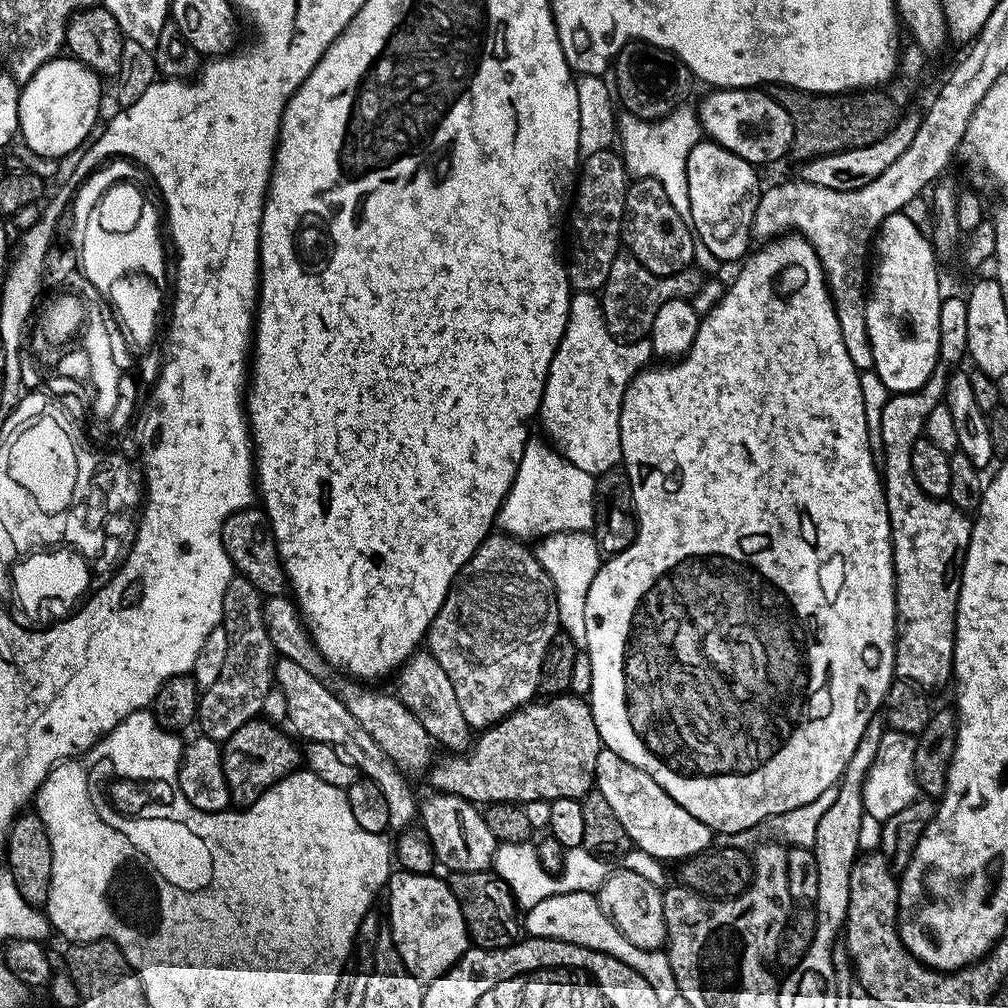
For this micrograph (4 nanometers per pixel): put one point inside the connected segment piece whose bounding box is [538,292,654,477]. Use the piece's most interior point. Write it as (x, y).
(580, 411)

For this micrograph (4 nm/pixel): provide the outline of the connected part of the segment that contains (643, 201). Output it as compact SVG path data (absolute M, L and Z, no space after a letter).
M642 177L629 183L624 203L622 244L643 268L662 277L683 273L695 258L695 252L690 252L690 241L693 239L694 233L690 225L674 210L674 205L660 182L653 177Z

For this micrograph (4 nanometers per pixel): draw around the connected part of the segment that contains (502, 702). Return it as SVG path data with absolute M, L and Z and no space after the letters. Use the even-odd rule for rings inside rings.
M490 534L478 550L474 550L452 583L426 637L427 651L438 658L438 666L446 670L458 697L458 706L462 706L462 714L466 714L466 722L473 730L489 728L537 695L542 662L553 638L558 635L561 615L554 582L550 574L542 570L535 551L525 541L515 536Z

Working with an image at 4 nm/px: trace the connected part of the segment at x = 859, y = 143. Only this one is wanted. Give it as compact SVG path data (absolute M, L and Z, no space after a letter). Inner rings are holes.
M781 88L771 89L771 98L786 110L792 120L791 155L797 156L797 161L813 160L816 156L829 156L836 152L843 152L848 148L865 148L870 142L878 142L898 119L898 108L888 104L884 96L848 96L844 104L836 104L836 100L816 100L816 96L800 96L800 92L785 92Z

